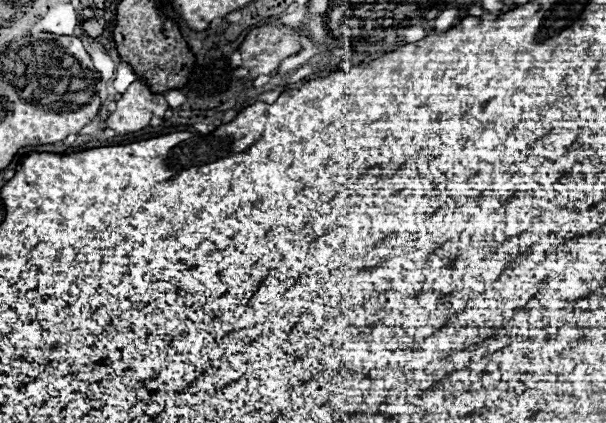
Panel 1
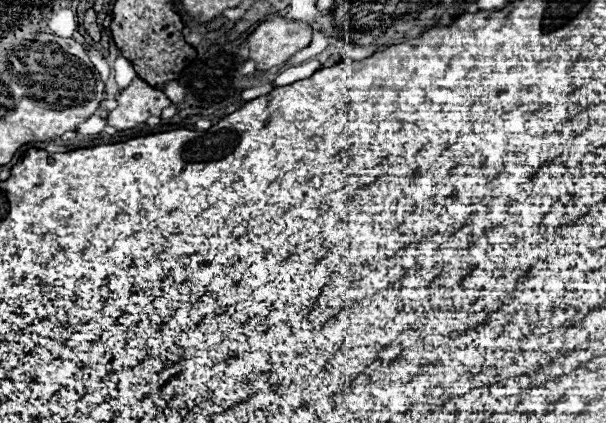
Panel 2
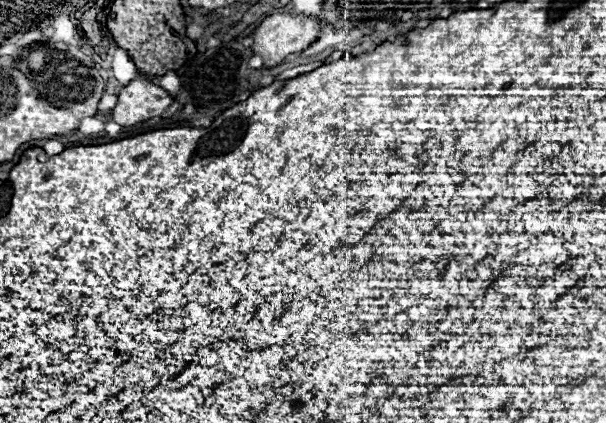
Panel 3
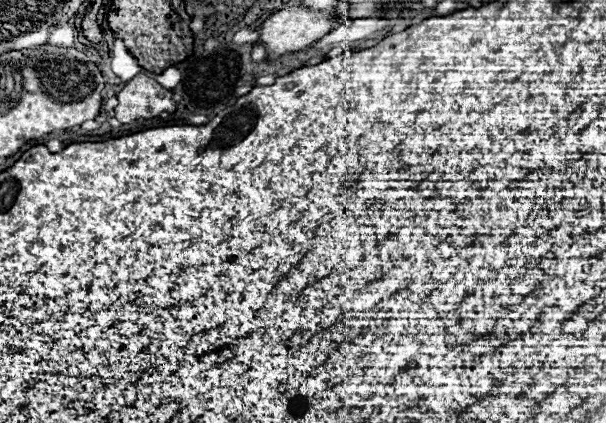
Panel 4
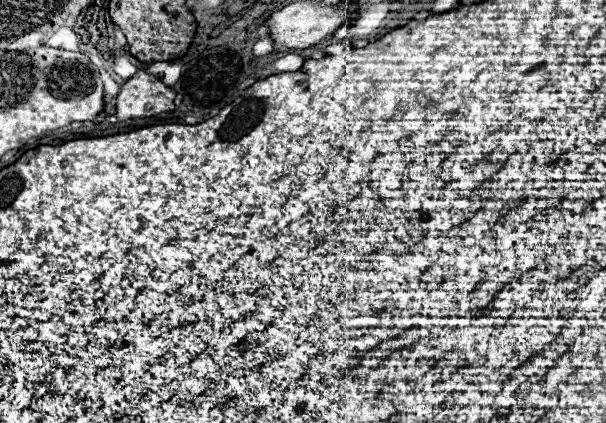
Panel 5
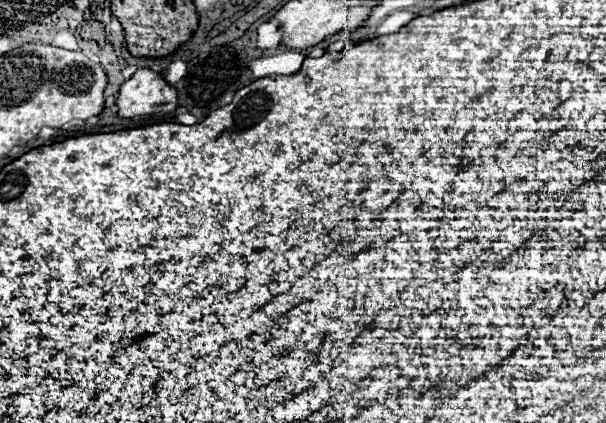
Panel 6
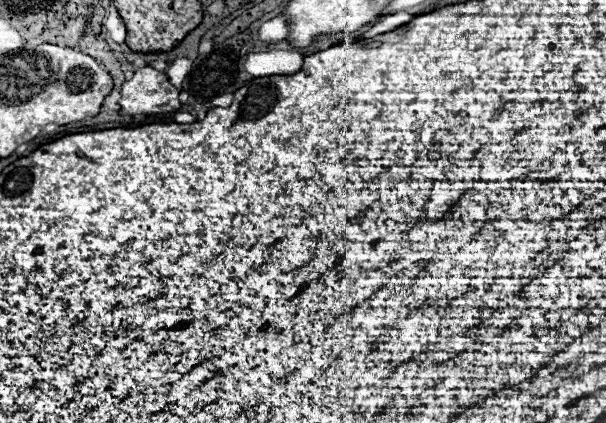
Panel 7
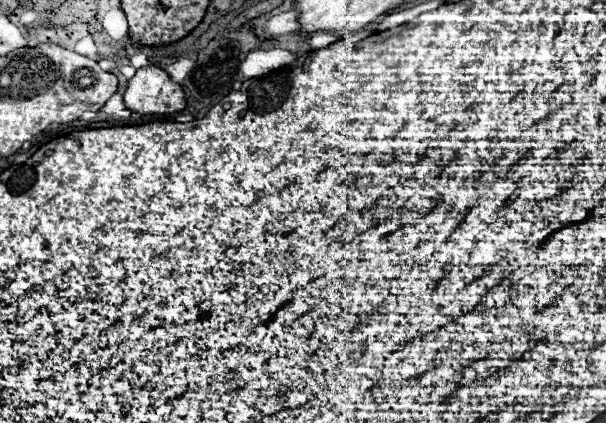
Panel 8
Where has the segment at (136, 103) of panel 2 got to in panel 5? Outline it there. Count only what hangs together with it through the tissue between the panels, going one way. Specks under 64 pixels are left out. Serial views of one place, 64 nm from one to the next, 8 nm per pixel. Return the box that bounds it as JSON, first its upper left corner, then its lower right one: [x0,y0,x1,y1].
[116,70,176,122]

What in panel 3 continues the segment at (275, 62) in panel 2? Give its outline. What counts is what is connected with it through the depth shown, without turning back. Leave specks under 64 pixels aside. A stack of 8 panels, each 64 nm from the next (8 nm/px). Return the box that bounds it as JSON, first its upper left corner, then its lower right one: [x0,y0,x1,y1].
[252,14,320,68]

